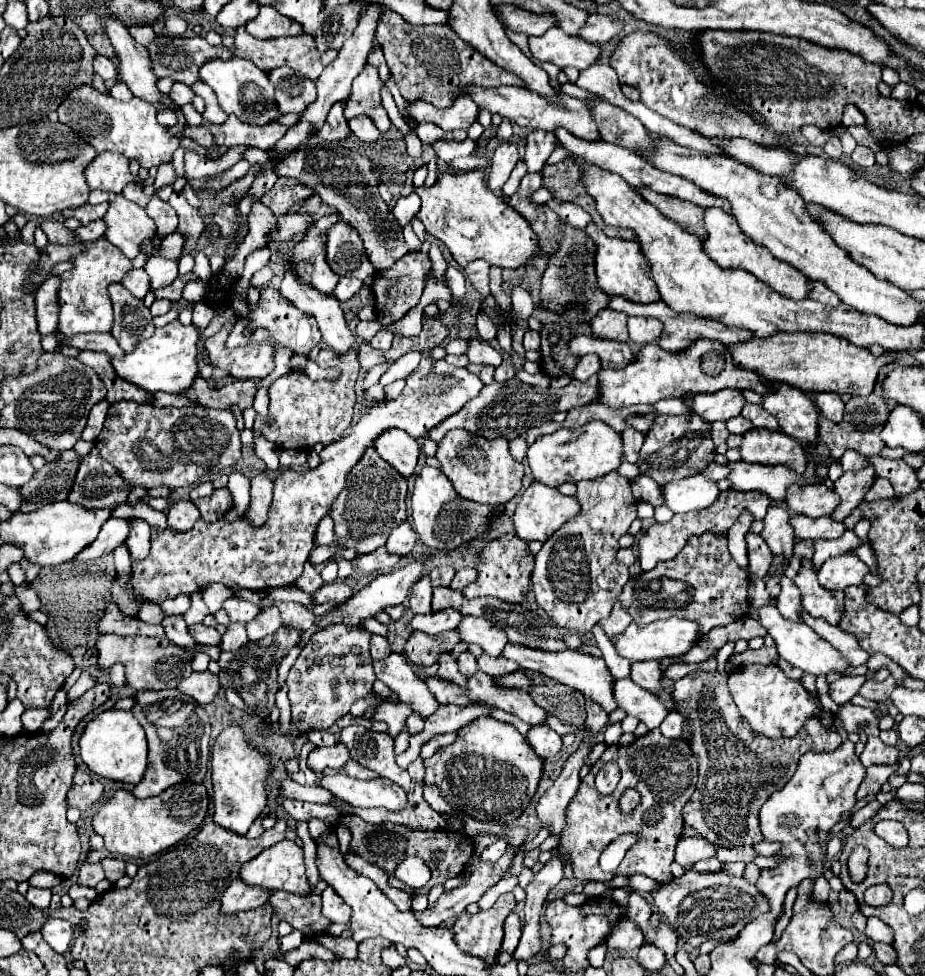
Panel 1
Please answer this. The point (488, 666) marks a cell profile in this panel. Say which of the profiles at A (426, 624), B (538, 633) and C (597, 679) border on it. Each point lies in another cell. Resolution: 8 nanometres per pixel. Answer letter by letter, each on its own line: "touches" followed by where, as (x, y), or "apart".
A: apart
B: apart
C: touches (512, 660)

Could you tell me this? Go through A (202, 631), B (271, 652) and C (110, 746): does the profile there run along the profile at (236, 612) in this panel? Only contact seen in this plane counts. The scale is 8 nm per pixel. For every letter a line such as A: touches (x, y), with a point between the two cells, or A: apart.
A: apart
B: apart
C: apart

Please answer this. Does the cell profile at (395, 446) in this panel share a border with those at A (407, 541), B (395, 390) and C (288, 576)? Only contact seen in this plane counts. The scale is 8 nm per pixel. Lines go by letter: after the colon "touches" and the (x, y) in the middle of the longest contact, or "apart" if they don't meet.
A: apart
B: apart
C: touches (399, 429)

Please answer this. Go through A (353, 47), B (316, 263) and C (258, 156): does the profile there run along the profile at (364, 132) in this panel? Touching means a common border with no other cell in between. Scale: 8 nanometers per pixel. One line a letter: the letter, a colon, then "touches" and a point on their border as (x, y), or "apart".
A: apart
B: apart
C: apart

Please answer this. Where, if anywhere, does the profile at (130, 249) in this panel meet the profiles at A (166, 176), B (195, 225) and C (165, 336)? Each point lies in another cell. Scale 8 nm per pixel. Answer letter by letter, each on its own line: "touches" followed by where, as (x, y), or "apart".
A: apart
B: apart
C: apart

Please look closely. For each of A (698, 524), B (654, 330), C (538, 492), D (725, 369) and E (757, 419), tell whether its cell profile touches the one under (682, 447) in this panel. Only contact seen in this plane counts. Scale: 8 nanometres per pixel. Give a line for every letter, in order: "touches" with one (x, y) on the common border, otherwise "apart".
A: apart
B: apart
C: apart
D: touches (688, 392)
E: apart

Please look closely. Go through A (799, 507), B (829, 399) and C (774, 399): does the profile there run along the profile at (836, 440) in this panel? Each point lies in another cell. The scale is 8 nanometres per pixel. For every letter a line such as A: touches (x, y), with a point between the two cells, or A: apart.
A: apart
B: touches (834, 421)
C: touches (818, 425)

